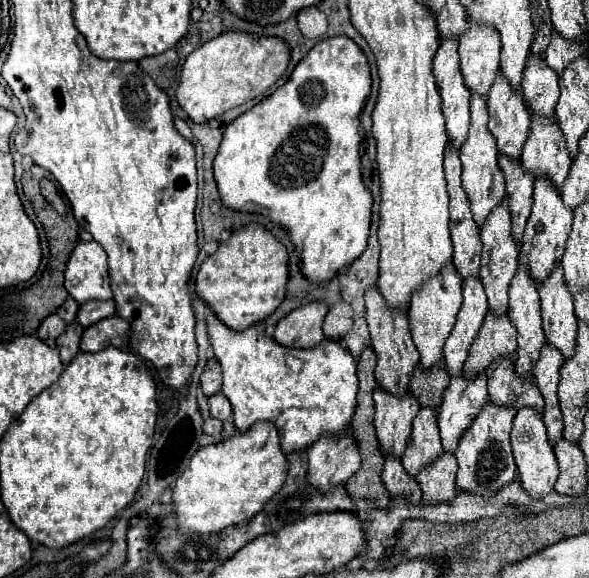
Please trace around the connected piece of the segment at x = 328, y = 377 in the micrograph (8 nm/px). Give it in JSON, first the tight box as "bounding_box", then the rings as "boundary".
{"bounding_box":[206,312,358,454],"boundary":[[[208,312],[206,326],[216,360],[222,366],[222,376],[224,376],[222,394],[230,400],[234,408],[234,424],[240,432],[248,430],[258,420],[272,420],[282,436],[282,450],[290,454],[292,450],[302,450],[314,444],[322,434],[340,434],[346,430],[356,408],[358,378],[356,378],[356,360],[346,348],[342,348],[338,340],[324,338],[320,344],[308,350],[288,348],[278,344],[274,338],[266,336],[266,332],[260,330],[258,326],[250,326],[242,332],[230,330],[226,324],[218,320],[214,312]]]}

